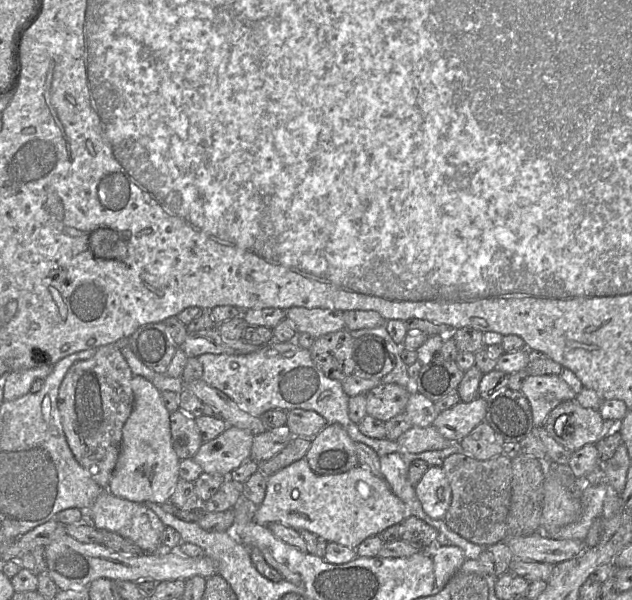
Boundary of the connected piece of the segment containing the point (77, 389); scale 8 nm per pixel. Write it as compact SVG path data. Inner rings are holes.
M115 345L97 348L96 354L75 363L66 373L58 394L58 408L68 445L79 464L101 487L107 488L116 466L123 427L134 408L133 373Z

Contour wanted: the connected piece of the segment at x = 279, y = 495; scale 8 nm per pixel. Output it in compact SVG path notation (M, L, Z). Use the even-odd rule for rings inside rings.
M302 458L300 460L291 463L290 465L274 473L273 475L267 477L265 497L260 505L253 508L253 521L255 521L258 524L267 526L270 523L281 523L282 525L293 528L297 531L308 530L322 537L326 542L335 542L344 545L346 547L349 547L351 549L355 549L366 538L373 535L378 535L383 530L387 529L392 525L400 524L407 515L408 513L407 513L407 507L405 503L392 492L386 480L383 477L375 476L366 467L357 465L354 468L344 473L335 474L335 475L320 475L315 473L310 468L305 458Z

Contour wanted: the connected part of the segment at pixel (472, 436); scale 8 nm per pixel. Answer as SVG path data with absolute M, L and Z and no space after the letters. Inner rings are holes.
M481 422L458 443L463 453L477 460L489 460L502 454L504 441L486 422Z

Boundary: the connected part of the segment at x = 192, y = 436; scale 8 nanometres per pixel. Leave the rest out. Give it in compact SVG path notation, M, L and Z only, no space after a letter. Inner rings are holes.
M176 410L170 413L170 427L172 445L179 459L193 458L203 443L195 418Z

